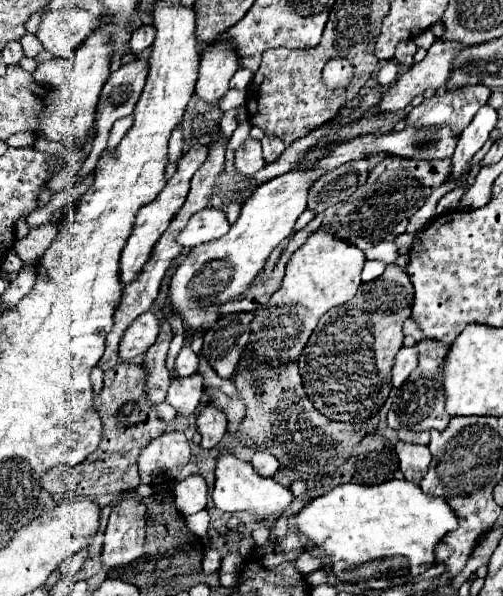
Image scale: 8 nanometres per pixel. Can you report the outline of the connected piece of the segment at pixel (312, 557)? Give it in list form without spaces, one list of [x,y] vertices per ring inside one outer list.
[[[303,552],[301,556],[299,556],[299,560],[295,562],[295,566],[301,570],[301,572],[305,572],[305,574],[309,574],[309,572],[315,572],[315,570],[321,570],[323,566],[325,566],[325,552],[319,552],[319,554],[309,554],[309,552]]]

